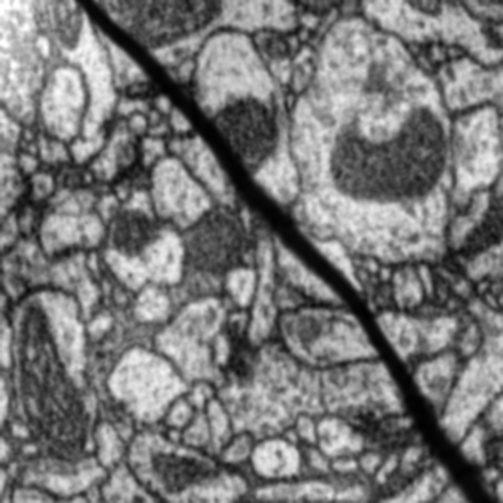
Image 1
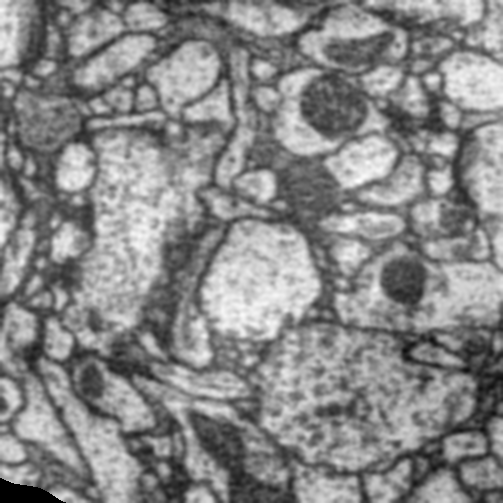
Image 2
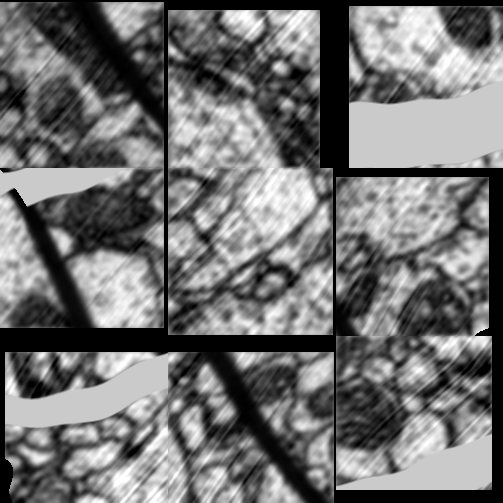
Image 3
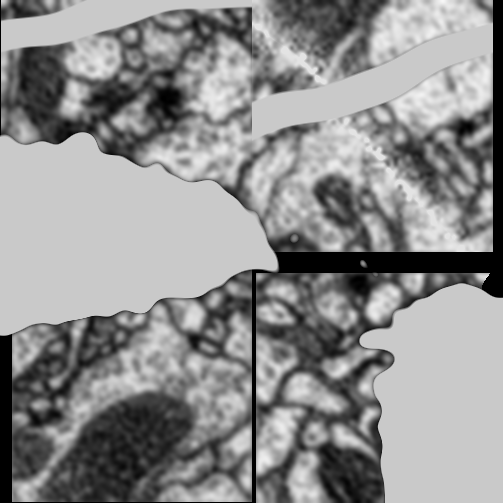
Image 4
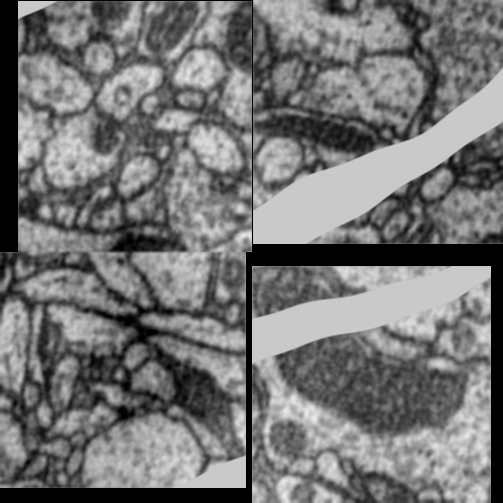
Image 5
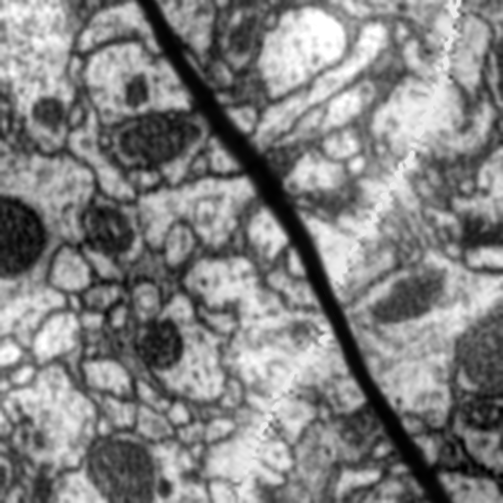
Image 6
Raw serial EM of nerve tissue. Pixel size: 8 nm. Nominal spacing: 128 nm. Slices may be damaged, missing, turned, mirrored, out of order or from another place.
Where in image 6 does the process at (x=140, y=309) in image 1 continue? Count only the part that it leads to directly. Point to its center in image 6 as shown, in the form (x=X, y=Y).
(x=179, y=244)

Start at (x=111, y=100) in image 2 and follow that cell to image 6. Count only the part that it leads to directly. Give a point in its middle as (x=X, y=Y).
(x=189, y=435)

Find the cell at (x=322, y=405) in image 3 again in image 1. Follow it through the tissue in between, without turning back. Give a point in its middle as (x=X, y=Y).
(x=70, y=221)

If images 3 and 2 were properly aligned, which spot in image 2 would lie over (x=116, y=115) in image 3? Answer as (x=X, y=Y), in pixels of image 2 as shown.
(x=131, y=368)

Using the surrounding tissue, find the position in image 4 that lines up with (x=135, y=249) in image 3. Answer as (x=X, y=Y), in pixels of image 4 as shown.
(x=5, y=94)

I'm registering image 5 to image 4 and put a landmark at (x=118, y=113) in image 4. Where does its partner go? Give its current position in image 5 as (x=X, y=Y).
(x=273, y=108)

